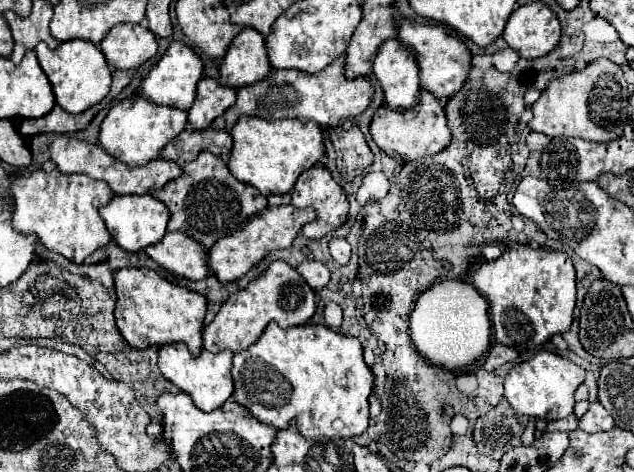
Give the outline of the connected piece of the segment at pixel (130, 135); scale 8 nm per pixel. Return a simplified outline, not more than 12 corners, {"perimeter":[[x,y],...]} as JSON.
{"perimeter":[[143,95],[111,107],[99,143],[135,167],[157,159],[187,111]]}

